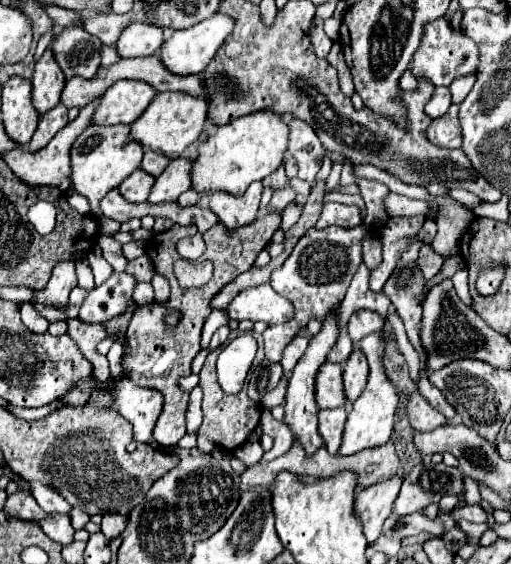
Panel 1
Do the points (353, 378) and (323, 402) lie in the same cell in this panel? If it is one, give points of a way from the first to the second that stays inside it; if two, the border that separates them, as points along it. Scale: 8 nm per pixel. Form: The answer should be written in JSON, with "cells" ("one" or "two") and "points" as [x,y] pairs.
{"cells":"two","points":[[342,366],[342,380],[347,404]]}

